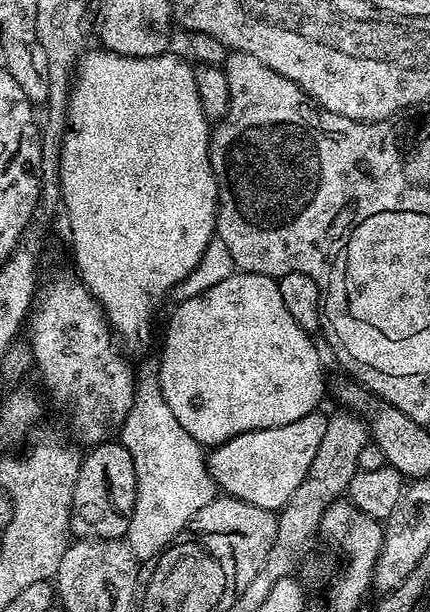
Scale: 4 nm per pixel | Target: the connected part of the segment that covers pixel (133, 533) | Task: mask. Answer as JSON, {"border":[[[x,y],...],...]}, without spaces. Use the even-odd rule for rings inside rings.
{"border":[[[157,360],[137,366],[134,402],[122,424],[120,443],[132,455],[132,467],[136,467],[136,507],[124,540],[139,562],[149,563],[181,535],[196,511],[208,507],[216,496],[203,446],[180,427],[168,403],[164,403]]]}

